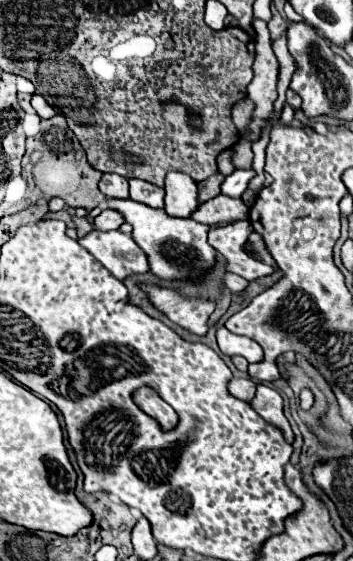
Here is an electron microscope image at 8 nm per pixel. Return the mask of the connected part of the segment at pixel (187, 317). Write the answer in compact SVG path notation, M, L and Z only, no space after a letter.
M142 286L152 304L162 310L172 322L190 330L192 334L204 336L208 332L208 318L212 314L212 300L204 298L182 298L174 290L158 286Z

